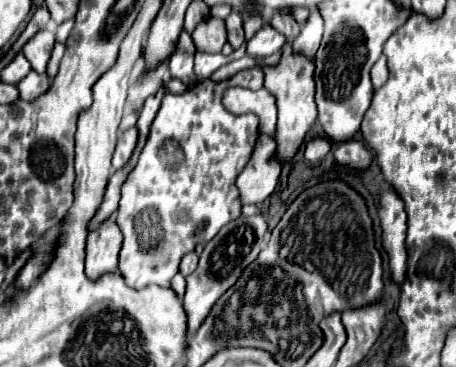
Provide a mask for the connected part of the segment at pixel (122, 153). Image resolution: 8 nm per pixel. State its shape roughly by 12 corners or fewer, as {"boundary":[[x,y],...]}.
{"boundary":[[129,127],[117,141],[113,169],[121,169],[135,145],[137,127]]}

